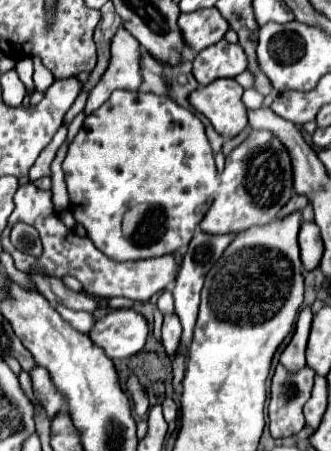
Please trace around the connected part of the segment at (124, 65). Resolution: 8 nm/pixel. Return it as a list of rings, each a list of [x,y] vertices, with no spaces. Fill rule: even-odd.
[[[123,27],[117,31],[117,35],[113,37],[113,45],[111,45],[111,63],[109,69],[103,73],[101,81],[93,87],[93,91],[89,93],[87,105],[85,105],[85,115],[91,115],[97,107],[101,107],[109,95],[115,89],[123,89],[123,91],[137,91],[141,85],[141,45],[139,41],[135,41],[131,37],[131,33],[127,33]]]

